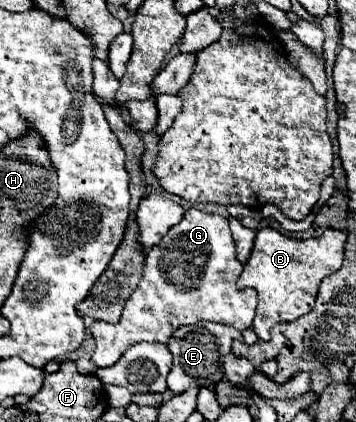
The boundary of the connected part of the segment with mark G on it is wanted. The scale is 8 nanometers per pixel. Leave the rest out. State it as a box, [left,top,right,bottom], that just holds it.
[91,208,257,368]

